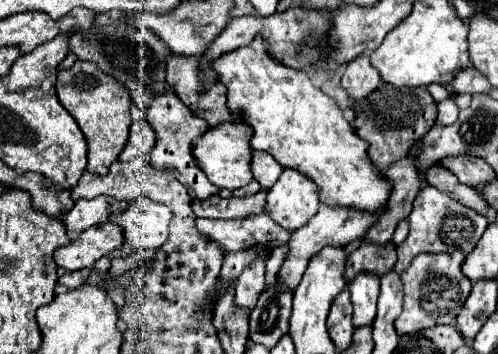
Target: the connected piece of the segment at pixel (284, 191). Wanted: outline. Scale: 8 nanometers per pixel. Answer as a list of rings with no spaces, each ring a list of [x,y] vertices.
[[[284,169],[274,187],[268,191],[266,215],[280,227],[296,231],[318,213],[318,185],[298,169]]]

